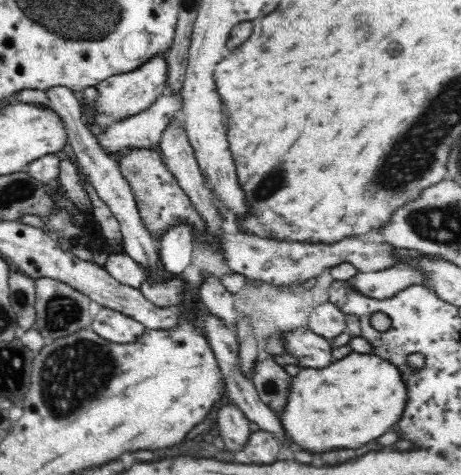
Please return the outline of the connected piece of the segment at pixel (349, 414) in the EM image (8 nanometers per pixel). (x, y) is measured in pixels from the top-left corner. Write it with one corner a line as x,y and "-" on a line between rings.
350,352
328,367
300,368
294,377
290,377
286,405
282,409
274,409
274,412
280,419
286,437
294,445
310,453
324,453
334,449
356,449
384,435
400,419
408,398
400,371
394,364
372,354

